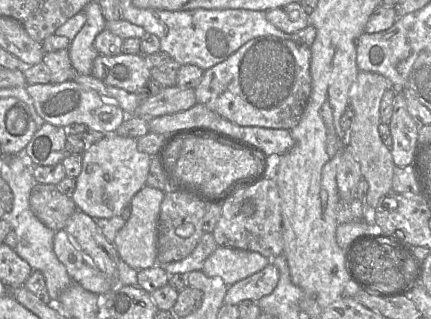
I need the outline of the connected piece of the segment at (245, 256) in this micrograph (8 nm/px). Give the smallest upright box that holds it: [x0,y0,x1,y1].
[202,246,270,286]

